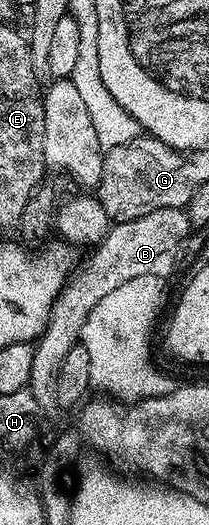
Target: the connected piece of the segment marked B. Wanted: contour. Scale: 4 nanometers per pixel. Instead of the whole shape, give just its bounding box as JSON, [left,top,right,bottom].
[30,207,192,419]

